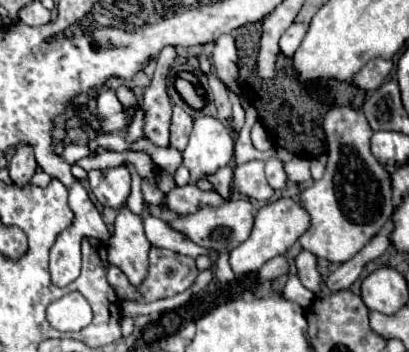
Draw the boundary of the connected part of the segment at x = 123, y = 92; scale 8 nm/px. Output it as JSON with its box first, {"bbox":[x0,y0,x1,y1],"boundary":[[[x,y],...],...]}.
{"bbox":[117,84,139,110],"boundary":[[[121,84],[121,86],[117,88],[117,98],[119,98],[119,102],[121,102],[121,106],[123,106],[125,110],[131,108],[131,106],[137,106],[137,104],[139,104],[135,92],[133,92],[127,84]]]}

